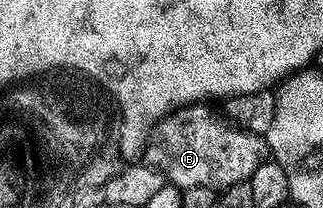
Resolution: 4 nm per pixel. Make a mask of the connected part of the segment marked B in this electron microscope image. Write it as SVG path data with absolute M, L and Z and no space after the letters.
M205 106L179 108L152 129L144 145L144 163L165 175L166 181L184 190L191 186L207 186L224 190L246 183L269 156L264 135L246 132L236 126L216 120Z

